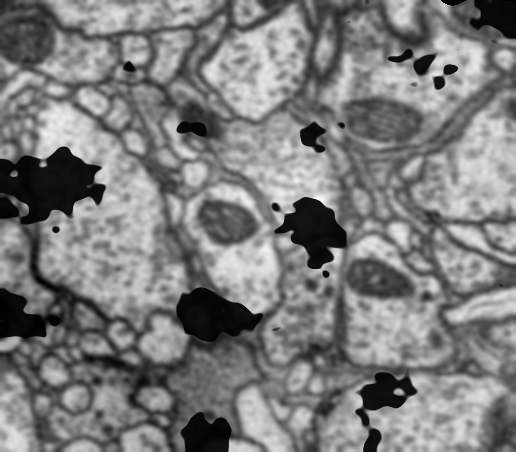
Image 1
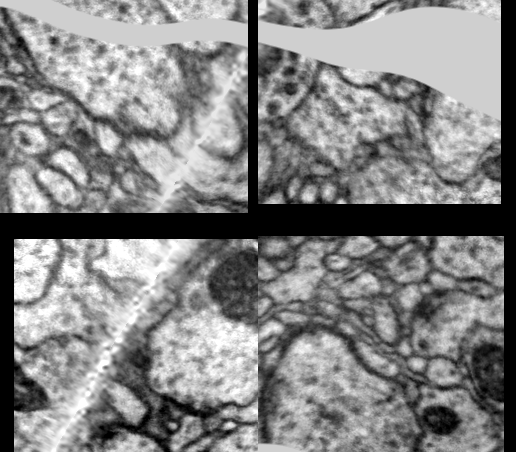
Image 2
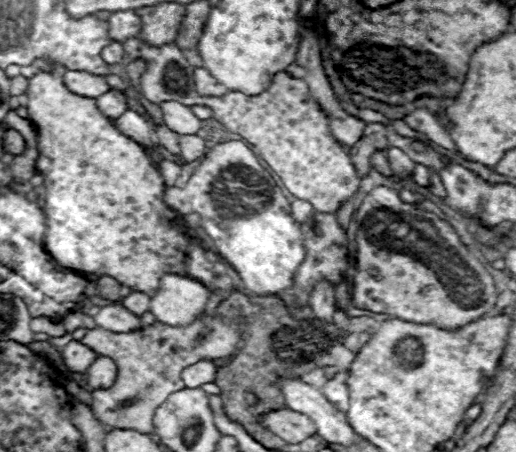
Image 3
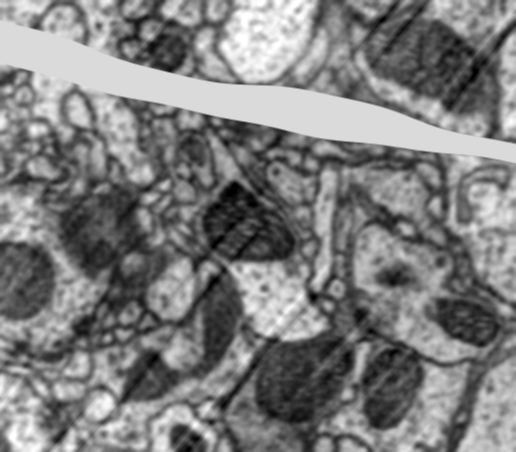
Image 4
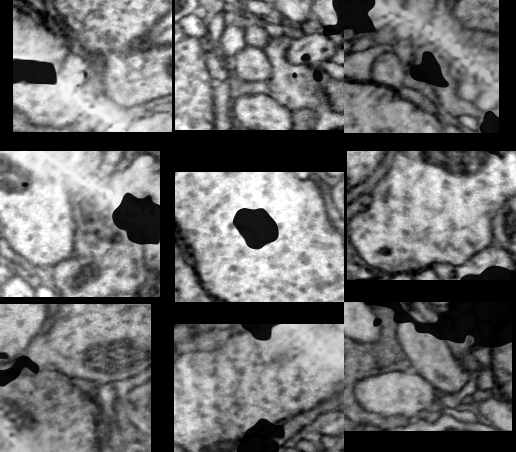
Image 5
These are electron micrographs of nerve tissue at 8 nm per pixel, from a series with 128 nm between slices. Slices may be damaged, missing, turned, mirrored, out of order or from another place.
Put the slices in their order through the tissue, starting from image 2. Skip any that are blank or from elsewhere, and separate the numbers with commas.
2, 5, 1, 3, 4

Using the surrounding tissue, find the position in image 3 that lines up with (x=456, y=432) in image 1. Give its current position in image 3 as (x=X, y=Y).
(x=483, y=368)

